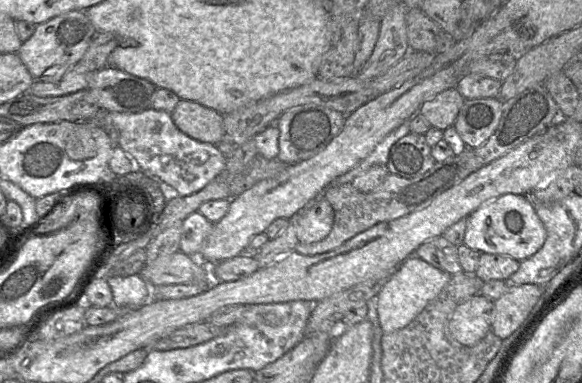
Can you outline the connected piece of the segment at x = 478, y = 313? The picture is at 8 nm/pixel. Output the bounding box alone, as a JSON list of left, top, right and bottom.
[446,294,494,346]

